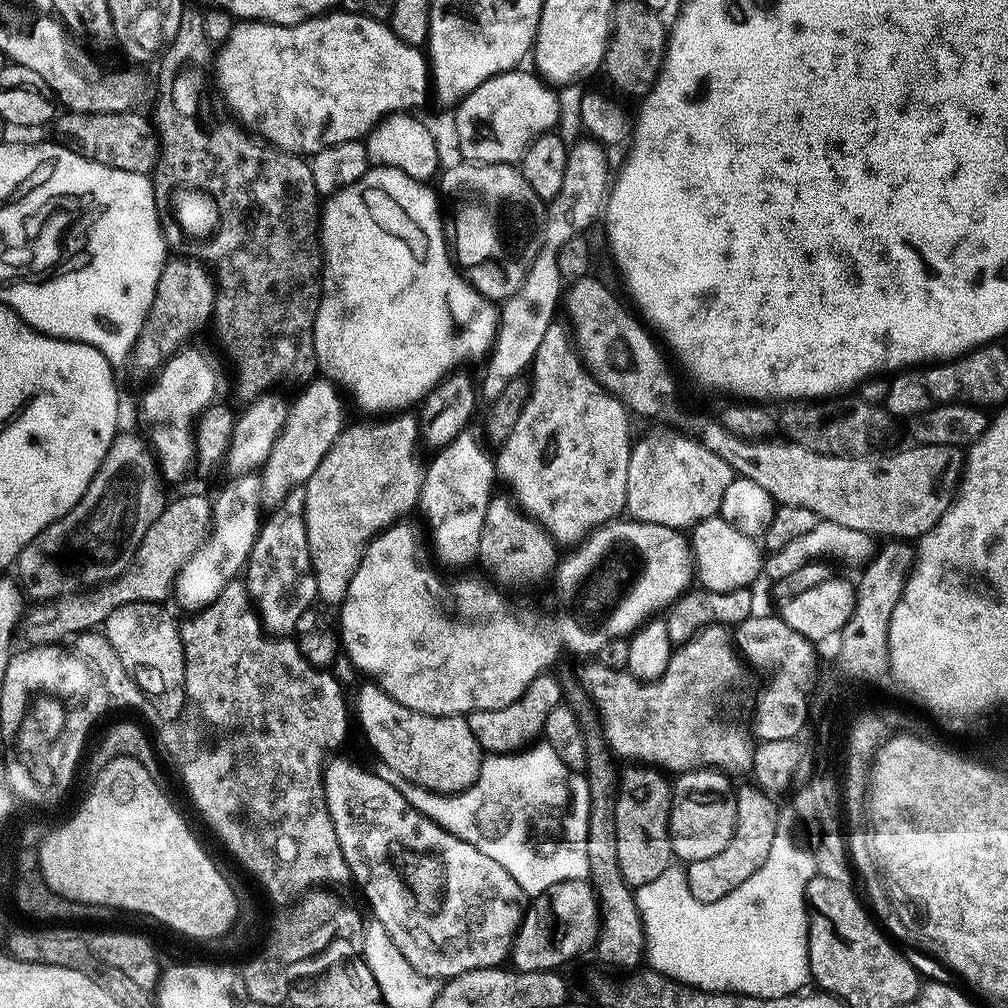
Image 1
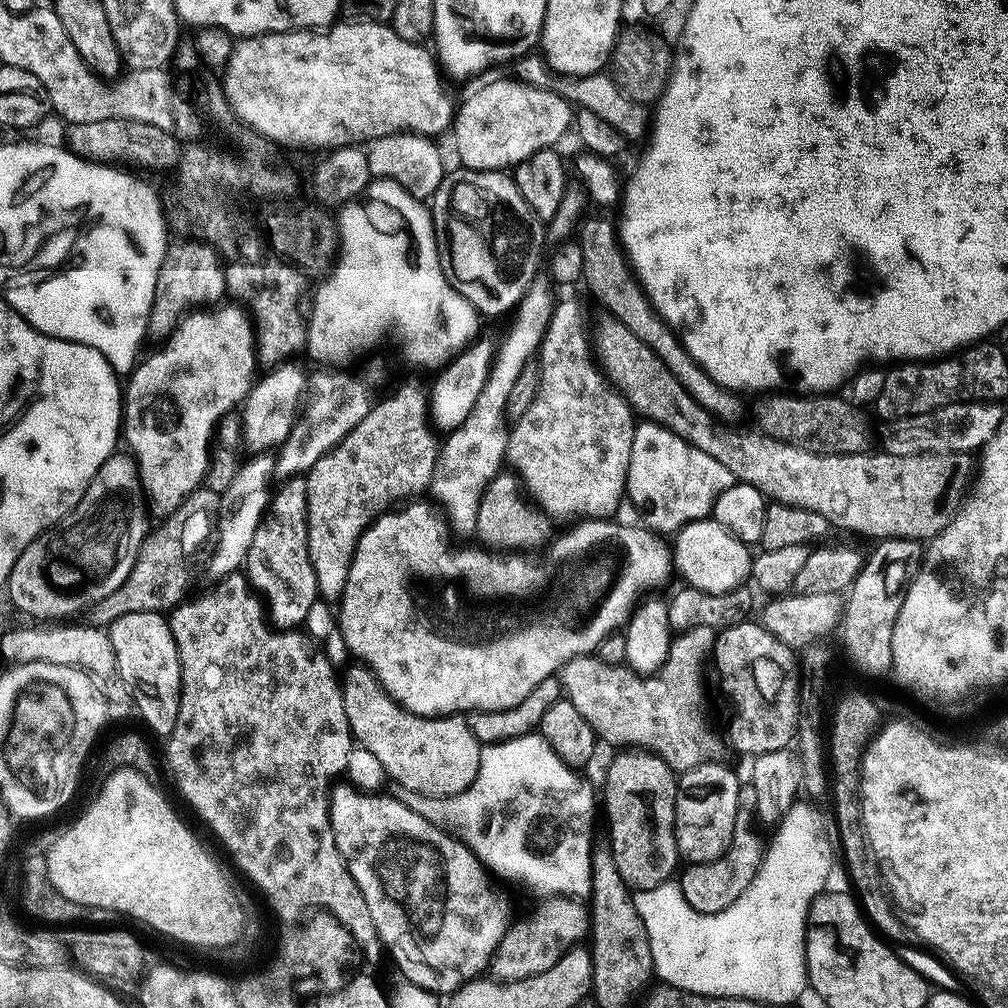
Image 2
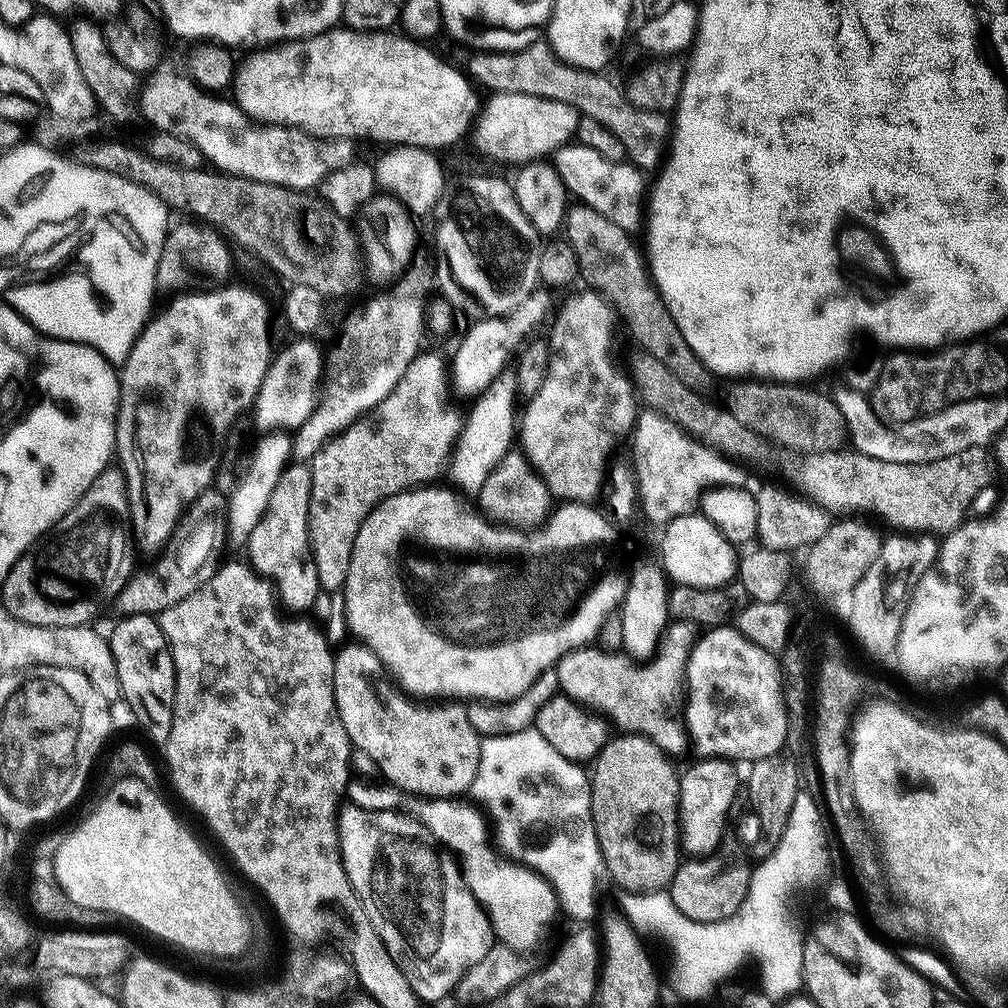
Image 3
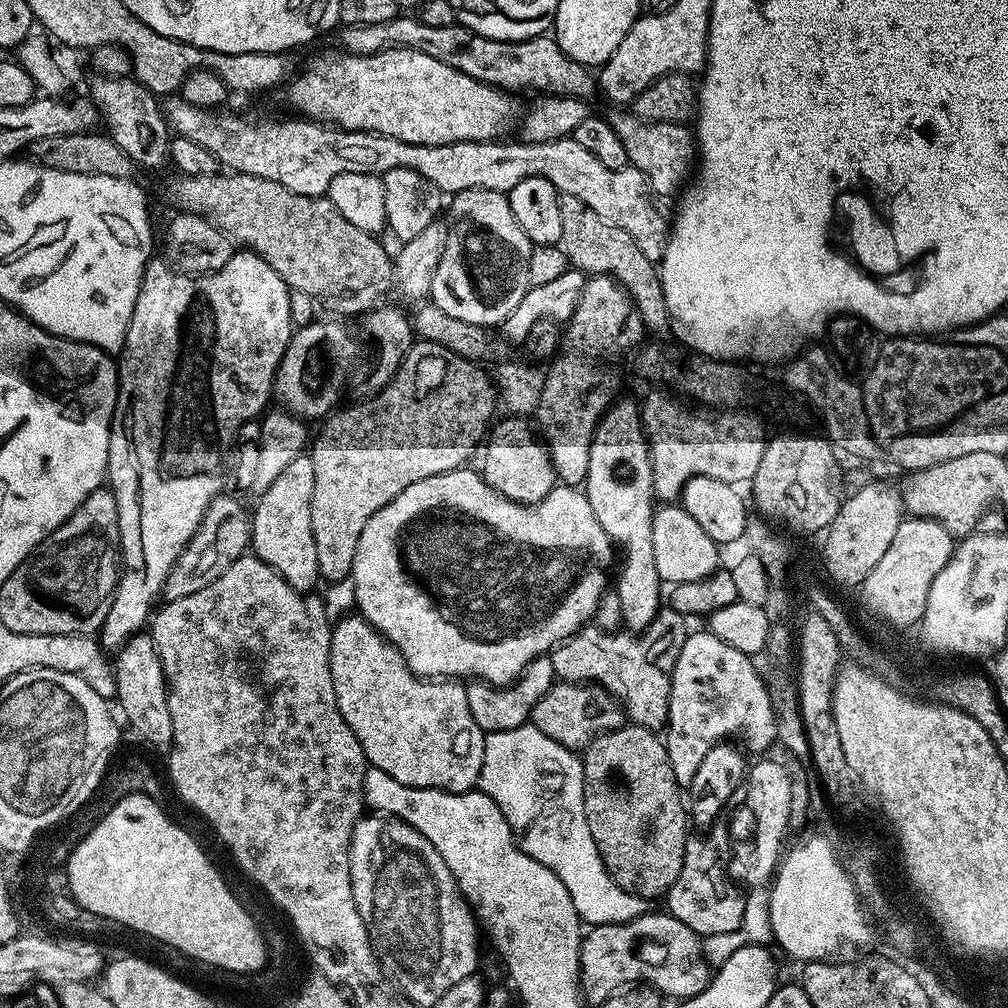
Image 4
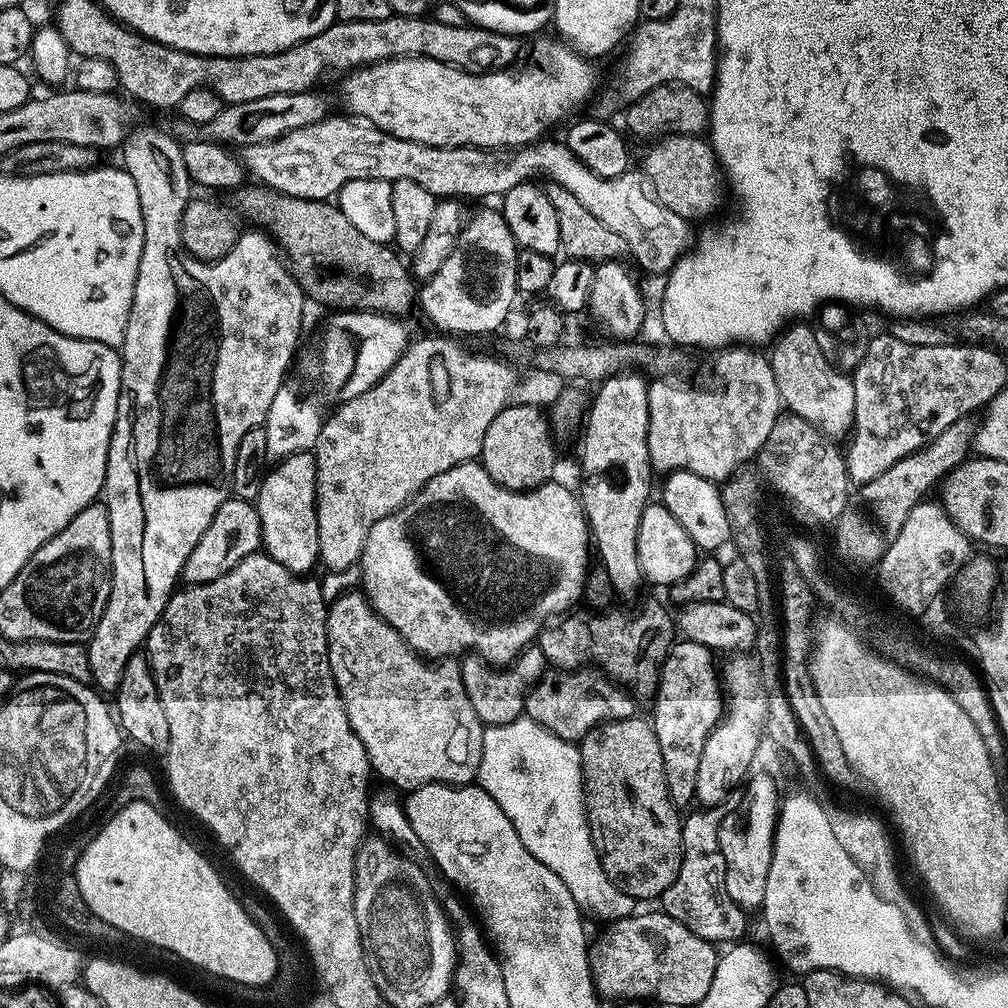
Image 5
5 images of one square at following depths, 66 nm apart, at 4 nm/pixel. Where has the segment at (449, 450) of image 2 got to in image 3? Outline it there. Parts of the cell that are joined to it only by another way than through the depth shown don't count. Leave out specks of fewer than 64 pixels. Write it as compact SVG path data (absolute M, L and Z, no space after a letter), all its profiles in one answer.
M511 379L503 380L490 385L486 391L475 397L476 405L469 414L467 412L460 437L456 440L450 461L453 480L451 483L468 494L479 493L482 482L486 482L490 470L494 470L494 466L498 466L498 462L502 462L504 455L513 447L514 437L518 432L518 389Z

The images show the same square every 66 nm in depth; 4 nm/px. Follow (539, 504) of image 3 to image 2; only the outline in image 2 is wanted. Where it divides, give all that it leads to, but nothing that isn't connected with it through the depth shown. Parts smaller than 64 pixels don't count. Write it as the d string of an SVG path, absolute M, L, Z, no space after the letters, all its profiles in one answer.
M501 470L488 483L482 494L475 531L485 540L481 541L493 549L529 550L528 548L534 548L538 544L542 546L548 542L553 535L551 523L553 524L553 521L548 513L530 499L520 476L512 470Z

